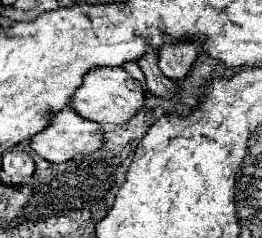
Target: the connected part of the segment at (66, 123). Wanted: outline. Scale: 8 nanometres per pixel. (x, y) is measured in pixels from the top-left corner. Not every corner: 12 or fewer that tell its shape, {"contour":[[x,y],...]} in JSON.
{"contour":[[71,108],[29,142],[49,162],[101,148],[99,124]]}

